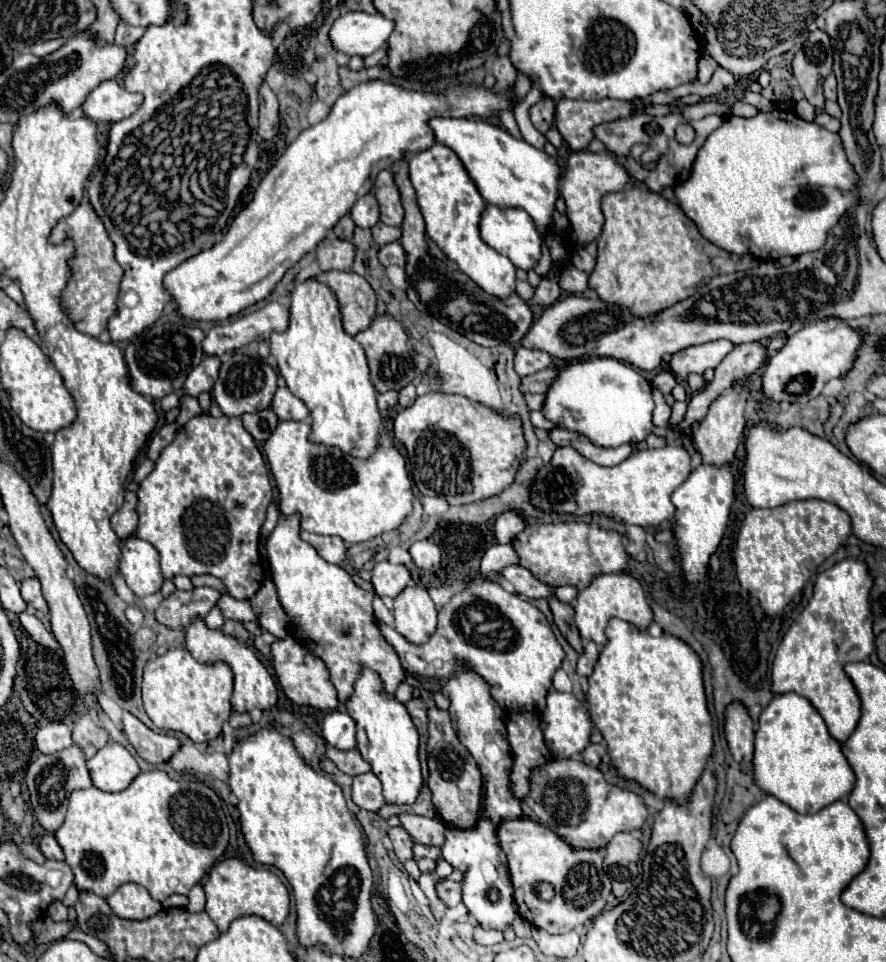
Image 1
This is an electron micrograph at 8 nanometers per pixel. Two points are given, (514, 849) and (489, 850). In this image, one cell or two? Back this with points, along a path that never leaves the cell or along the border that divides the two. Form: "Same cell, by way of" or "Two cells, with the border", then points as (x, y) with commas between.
Two cells, with the border (498, 826), (498, 843), (506, 856), (518, 915)

